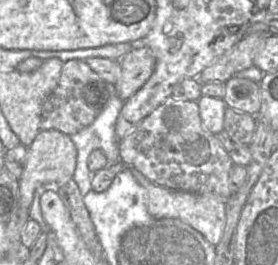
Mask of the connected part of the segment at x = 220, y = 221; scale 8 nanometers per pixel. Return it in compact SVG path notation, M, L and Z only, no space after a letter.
M129 167L132 175L147 192L147 209L149 214L156 218L177 218L189 224L215 247L220 242L226 223L226 201L214 193L191 193L180 190L172 190L149 181L134 167Z

